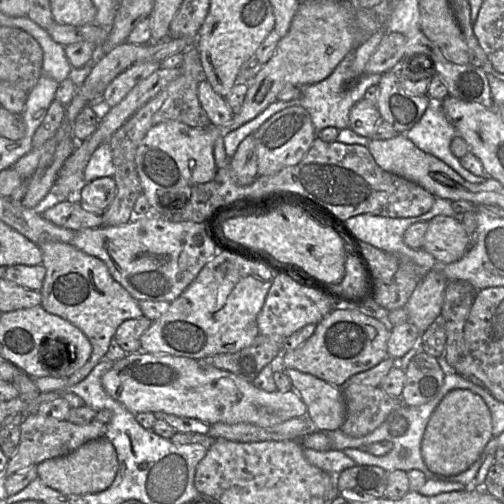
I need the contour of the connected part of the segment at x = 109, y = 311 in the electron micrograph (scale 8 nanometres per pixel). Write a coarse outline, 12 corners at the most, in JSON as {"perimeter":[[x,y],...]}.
{"perimeter":[[69,243],[38,246],[41,306],[92,345],[67,378],[106,359],[117,328],[138,301],[101,259]]}

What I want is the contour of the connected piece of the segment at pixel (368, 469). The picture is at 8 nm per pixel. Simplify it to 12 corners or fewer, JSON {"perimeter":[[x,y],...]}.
{"perimeter":[[356,465],[337,475],[339,492],[382,498],[388,472]]}

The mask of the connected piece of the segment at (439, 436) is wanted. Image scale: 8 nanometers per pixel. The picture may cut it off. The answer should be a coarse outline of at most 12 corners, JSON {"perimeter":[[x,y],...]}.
{"perimeter":[[453,389],[429,419],[421,455],[460,474],[492,437],[483,398]]}

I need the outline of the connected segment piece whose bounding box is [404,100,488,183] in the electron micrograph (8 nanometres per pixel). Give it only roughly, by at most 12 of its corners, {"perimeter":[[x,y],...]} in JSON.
{"perimeter":[[432,101],[405,137],[470,183],[465,169],[450,150],[456,130]]}

